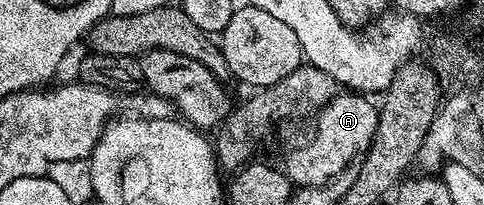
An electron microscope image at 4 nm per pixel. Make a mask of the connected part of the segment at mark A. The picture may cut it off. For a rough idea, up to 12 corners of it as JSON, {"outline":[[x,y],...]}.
{"outline":[[340,91],[281,162],[292,186],[323,185],[362,158],[379,109]]}

